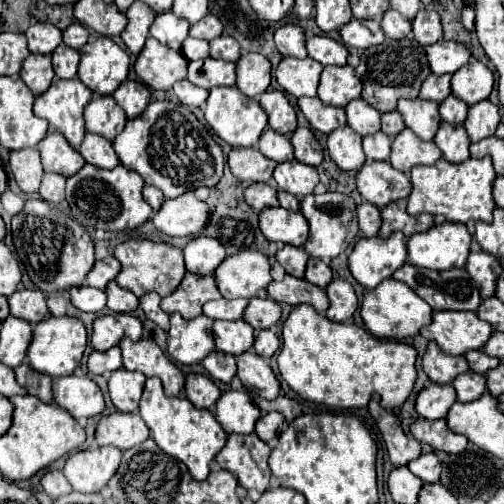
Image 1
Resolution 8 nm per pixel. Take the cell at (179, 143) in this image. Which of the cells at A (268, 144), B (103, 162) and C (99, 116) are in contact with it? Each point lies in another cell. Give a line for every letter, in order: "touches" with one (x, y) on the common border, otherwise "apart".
A: apart
B: touches (116, 152)
C: touches (120, 132)

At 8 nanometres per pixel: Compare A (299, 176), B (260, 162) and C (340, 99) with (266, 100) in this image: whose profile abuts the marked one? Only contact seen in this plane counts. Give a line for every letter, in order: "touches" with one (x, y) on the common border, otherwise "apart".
A: apart
B: apart
C: apart

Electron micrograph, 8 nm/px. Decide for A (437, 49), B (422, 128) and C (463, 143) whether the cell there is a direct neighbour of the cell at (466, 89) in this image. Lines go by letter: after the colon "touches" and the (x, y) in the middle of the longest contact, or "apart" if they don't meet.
A: touches (462, 66)
B: apart
C: apart

